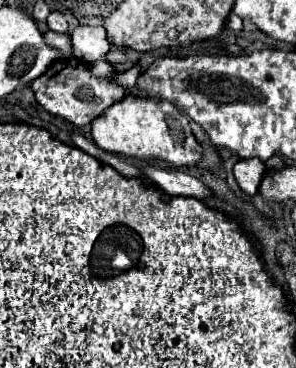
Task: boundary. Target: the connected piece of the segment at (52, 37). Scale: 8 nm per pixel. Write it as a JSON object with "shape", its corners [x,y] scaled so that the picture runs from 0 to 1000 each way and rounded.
{"shape":[[[145,84],[145,101],[159,111],[166,128],[193,133],[206,149],[220,155],[240,155],[240,101],[233,95],[213,95],[213,90],[186,90],[186,84]]]}

